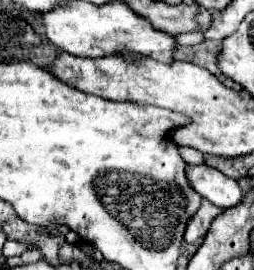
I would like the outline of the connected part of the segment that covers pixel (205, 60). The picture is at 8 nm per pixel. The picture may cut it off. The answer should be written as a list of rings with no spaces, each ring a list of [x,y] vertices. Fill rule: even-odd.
[[[203,41],[203,43],[191,45],[191,47],[187,47],[187,45],[177,45],[177,47],[175,47],[175,59],[189,61],[189,63],[193,63],[193,65],[199,65],[199,67],[203,67],[203,69],[207,69],[218,78],[221,78],[223,82],[228,82],[230,80],[227,77],[225,79],[217,65],[219,47],[221,47],[219,41]]]

